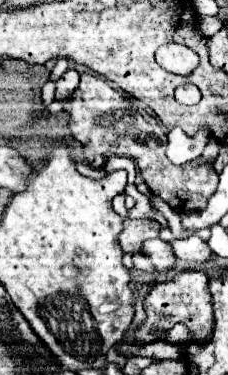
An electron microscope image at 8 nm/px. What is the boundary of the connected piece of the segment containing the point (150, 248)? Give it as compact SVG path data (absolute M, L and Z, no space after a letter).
M159 237L143 241L143 253L145 253L145 257L147 257L153 265L157 265L159 271L177 265L177 259L175 259L175 255L173 255L171 245L165 243L165 241L161 241Z

